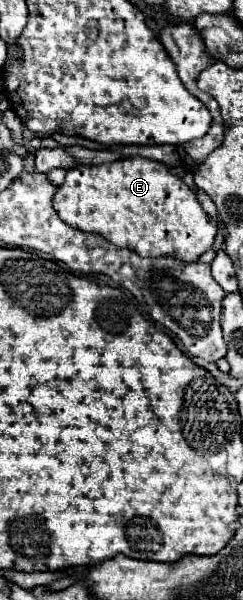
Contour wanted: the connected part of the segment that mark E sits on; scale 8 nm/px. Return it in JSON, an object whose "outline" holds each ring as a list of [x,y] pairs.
{"outline":[[[144,157],[68,171],[54,195],[54,209],[66,225],[98,233],[118,247],[134,249],[140,257],[174,257],[192,263],[212,247],[218,233],[216,221],[206,215],[192,189],[162,163]]]}

